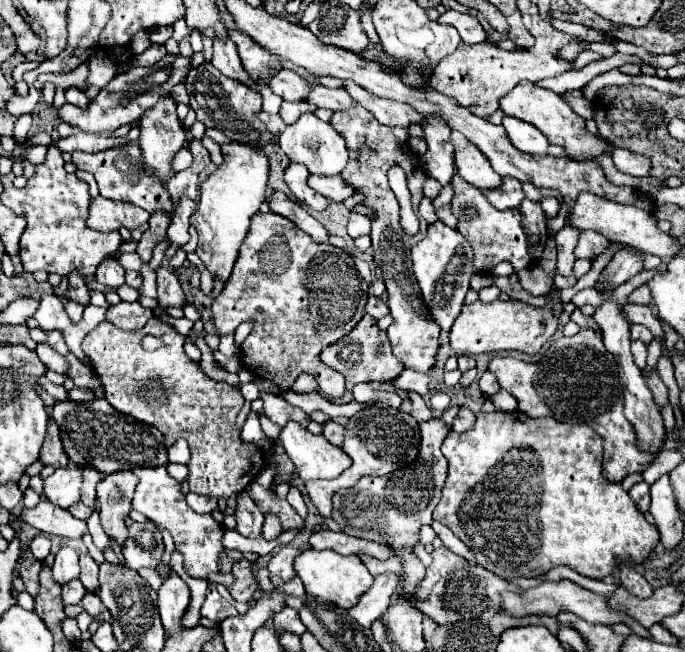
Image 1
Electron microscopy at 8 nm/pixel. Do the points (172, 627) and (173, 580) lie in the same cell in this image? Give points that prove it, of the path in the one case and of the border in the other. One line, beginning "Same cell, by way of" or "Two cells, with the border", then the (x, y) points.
Same cell, by way of (169, 623)

